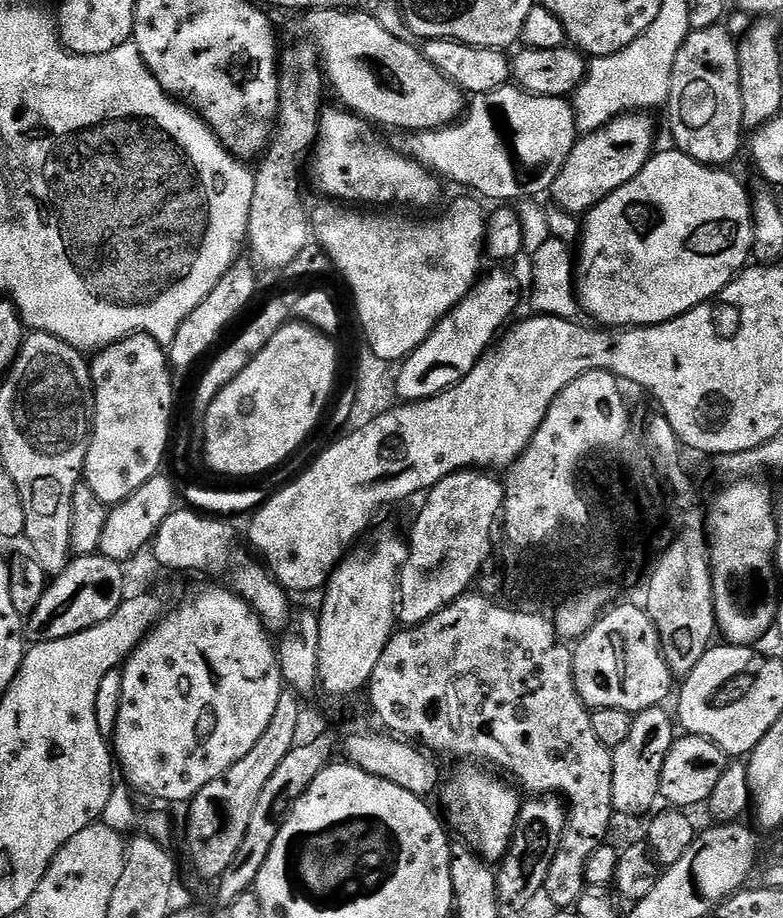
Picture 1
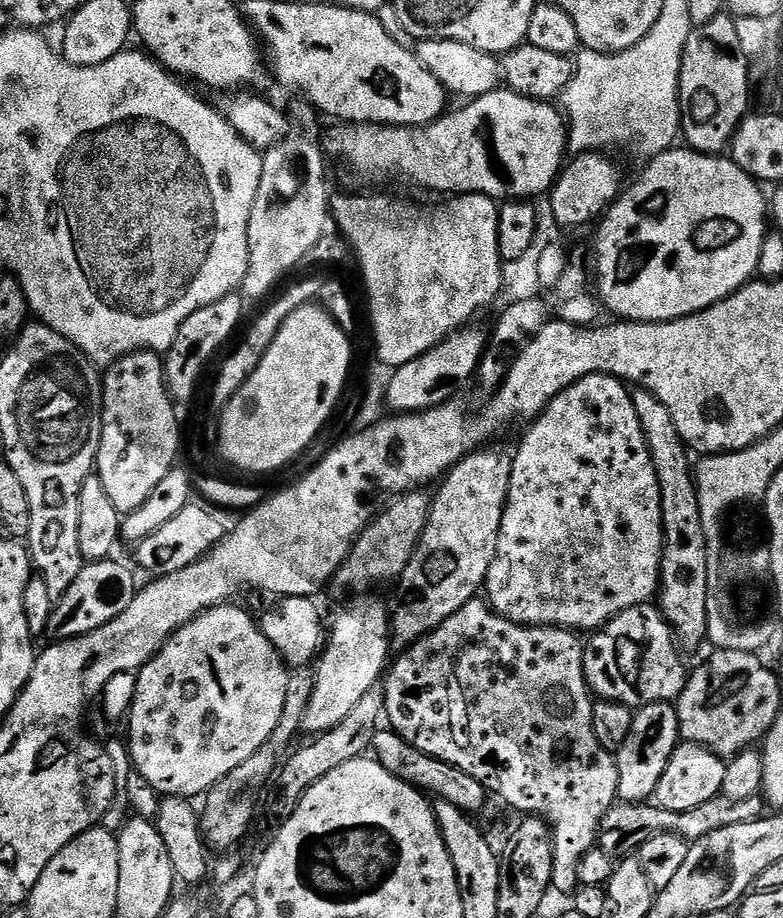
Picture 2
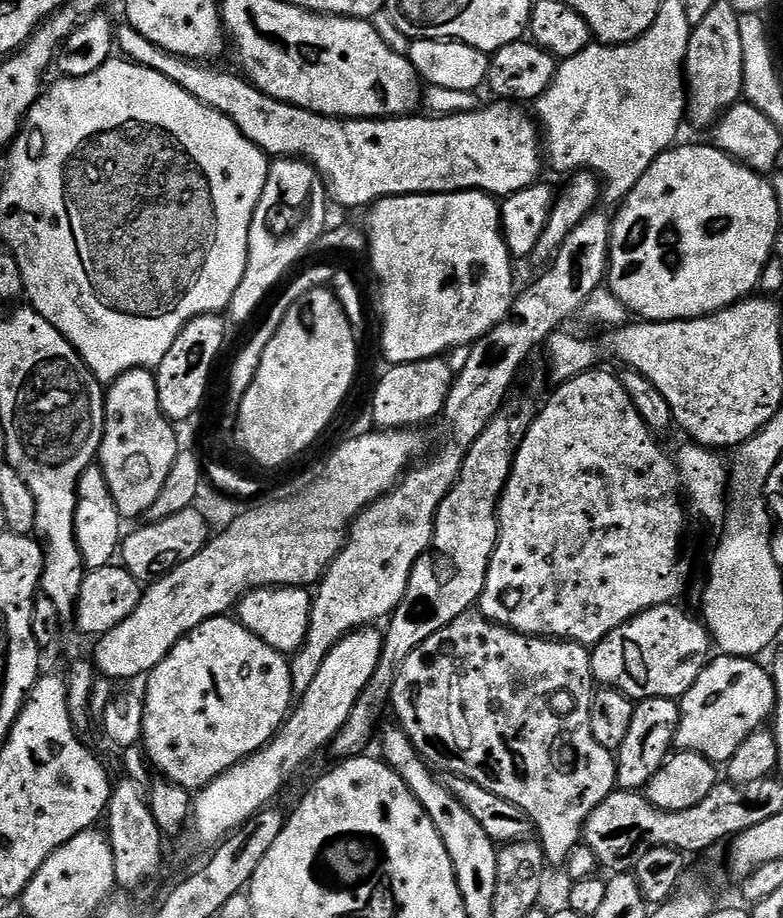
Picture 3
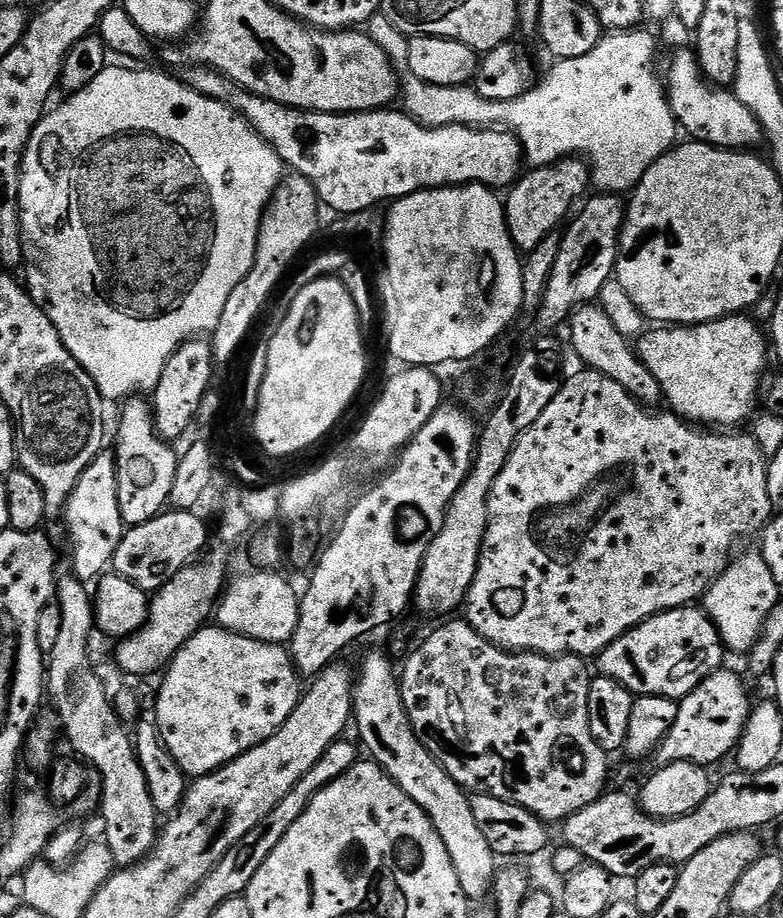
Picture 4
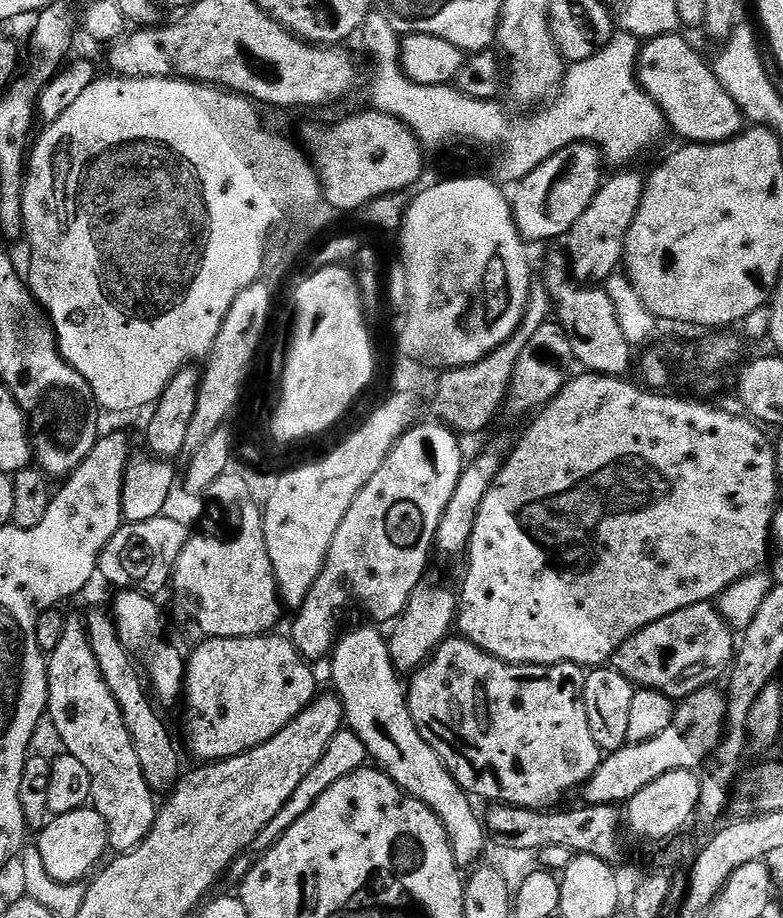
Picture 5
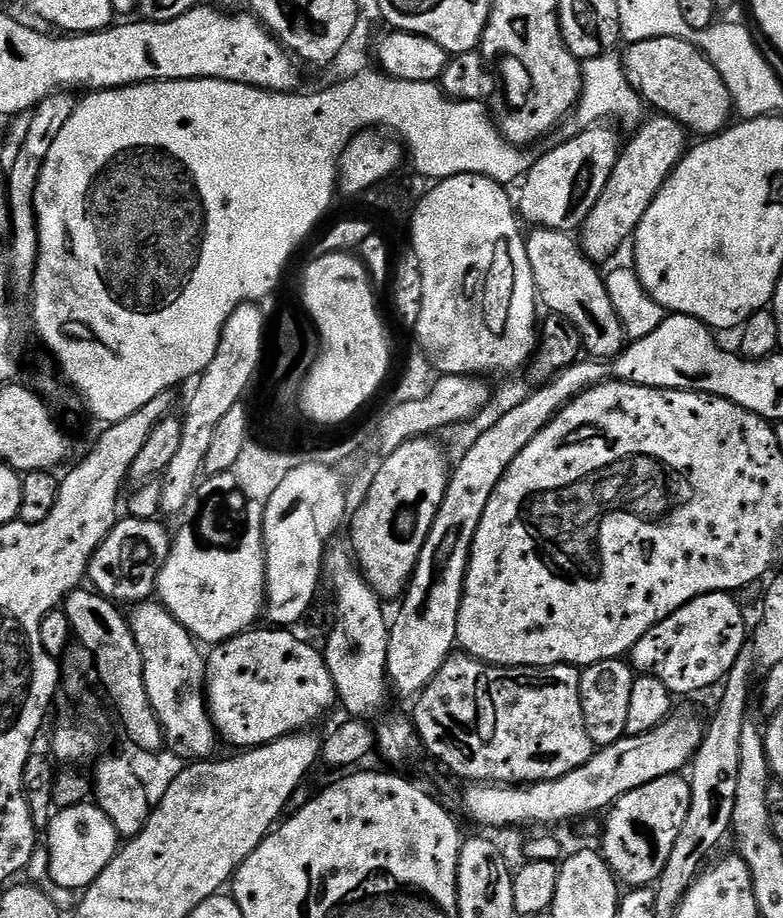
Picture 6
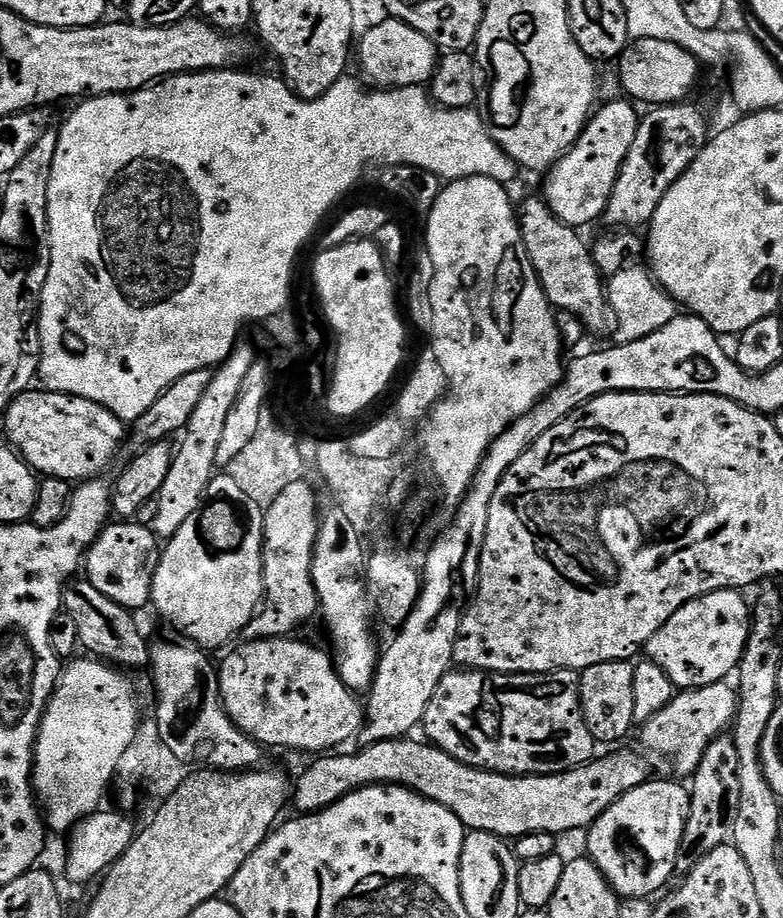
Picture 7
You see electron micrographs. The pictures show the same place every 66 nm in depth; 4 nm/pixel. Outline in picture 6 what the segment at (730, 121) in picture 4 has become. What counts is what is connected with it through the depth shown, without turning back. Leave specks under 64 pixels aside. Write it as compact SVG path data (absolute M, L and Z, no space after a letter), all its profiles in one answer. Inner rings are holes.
M665 36L646 38L642 42L628 44L625 49L625 52L622 52L624 73L630 86L640 95L641 101L647 107L649 104L650 107L656 108L652 110L655 110L659 115L677 120L685 130L692 134L697 132L697 137L700 138L715 136L717 132L722 132L729 127L730 121L733 119L731 116L734 116L730 90L726 90L718 70L714 70L712 61L699 48L695 48L691 40L666 38Z

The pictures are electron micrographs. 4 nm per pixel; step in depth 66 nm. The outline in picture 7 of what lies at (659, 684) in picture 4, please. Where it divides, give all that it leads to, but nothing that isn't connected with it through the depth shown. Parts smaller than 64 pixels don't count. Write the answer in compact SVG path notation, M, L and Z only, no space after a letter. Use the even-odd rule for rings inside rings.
M723 588L717 592L707 592L705 596L686 602L666 623L664 623L647 642L647 659L653 660L662 670L666 670L666 678L670 678L673 689L687 690L701 688L711 684L719 684L729 679L728 675L737 671L744 646L748 641L750 623L750 604L743 591L734 588Z

